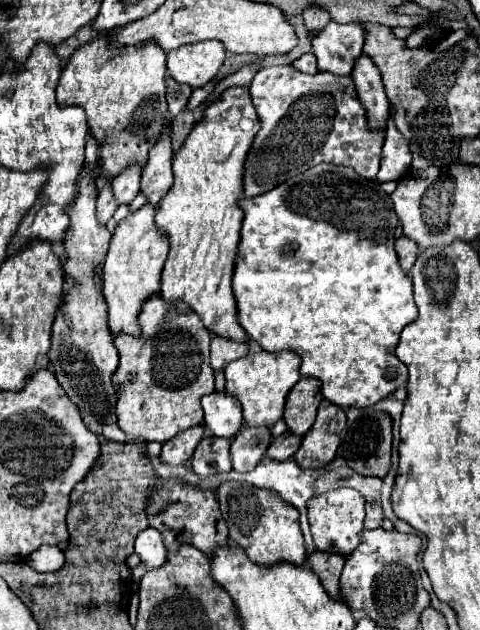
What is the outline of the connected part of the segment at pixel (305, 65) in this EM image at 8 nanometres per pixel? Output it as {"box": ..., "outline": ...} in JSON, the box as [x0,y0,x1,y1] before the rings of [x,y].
{"box":[292,53,318,75],"outline":[[[306,53],[306,55],[302,55],[300,59],[296,59],[296,61],[292,63],[292,67],[294,67],[294,69],[298,69],[298,71],[302,71],[302,73],[310,73],[310,75],[318,73],[316,57],[314,57],[312,53]]]}

